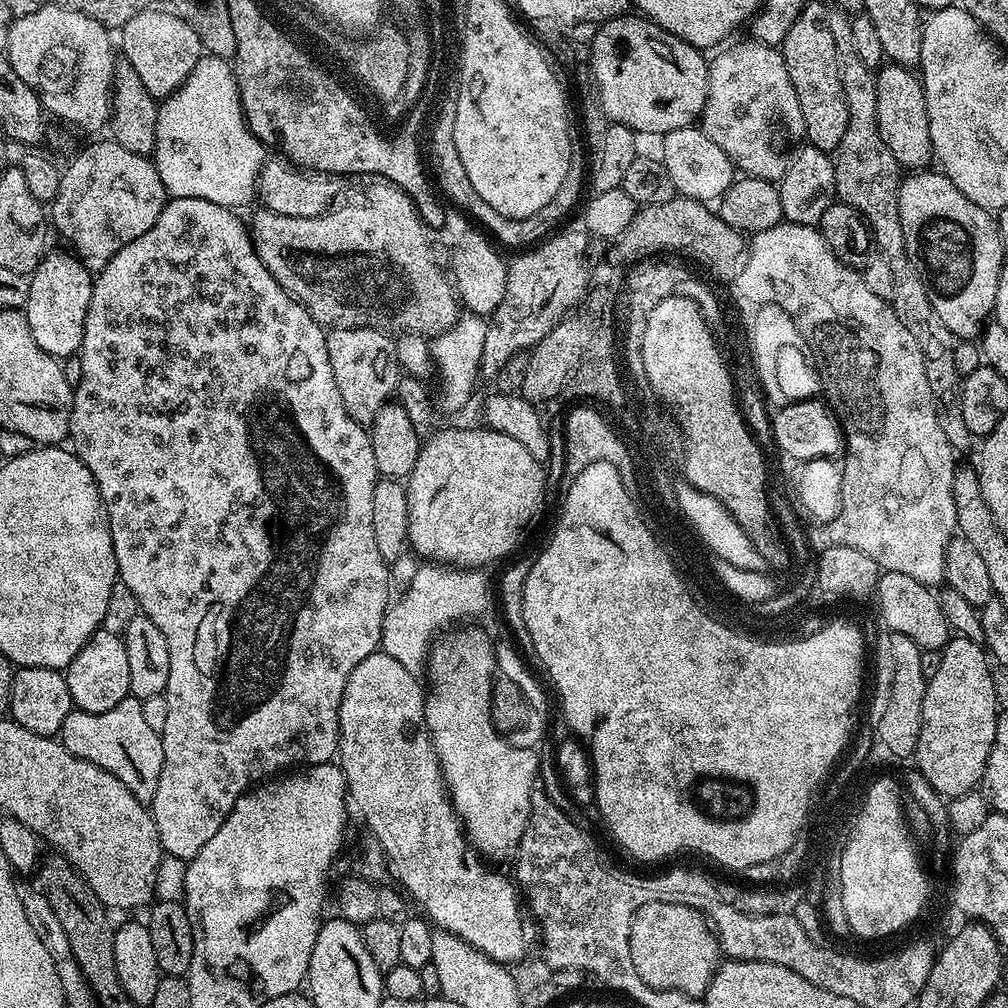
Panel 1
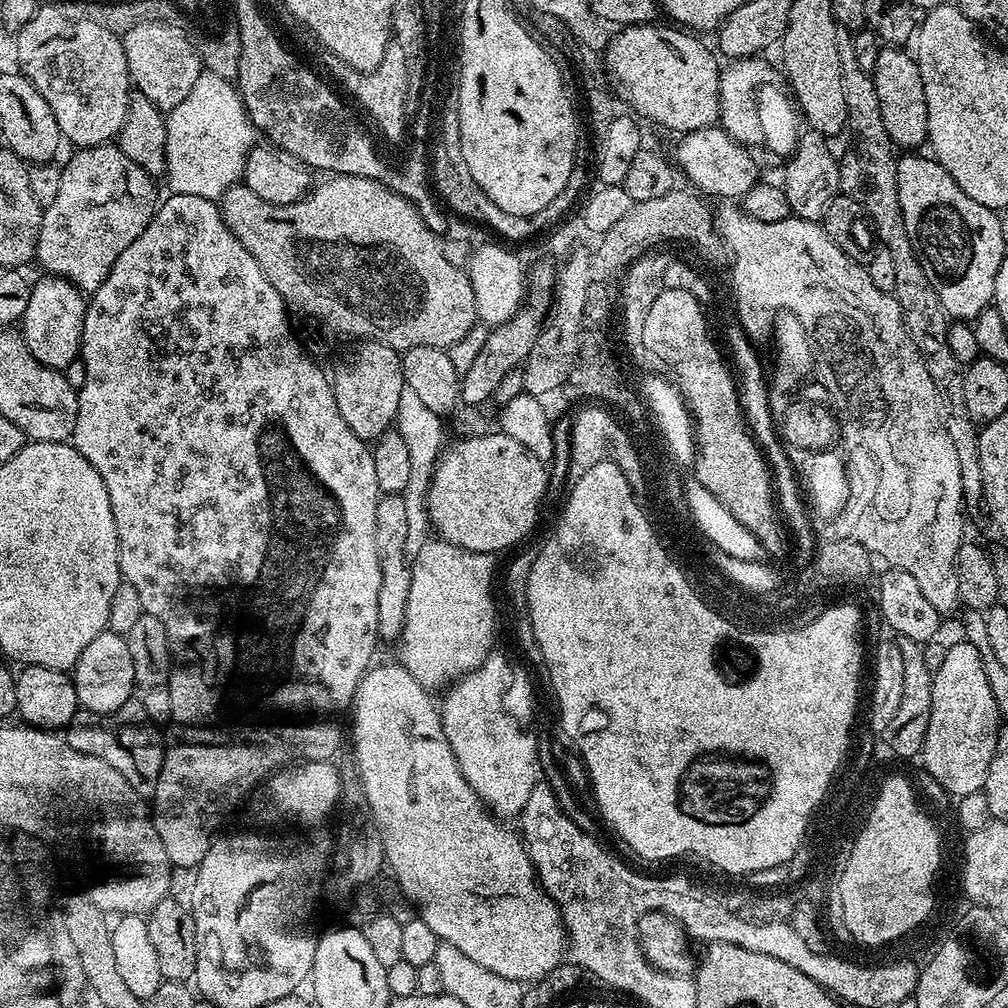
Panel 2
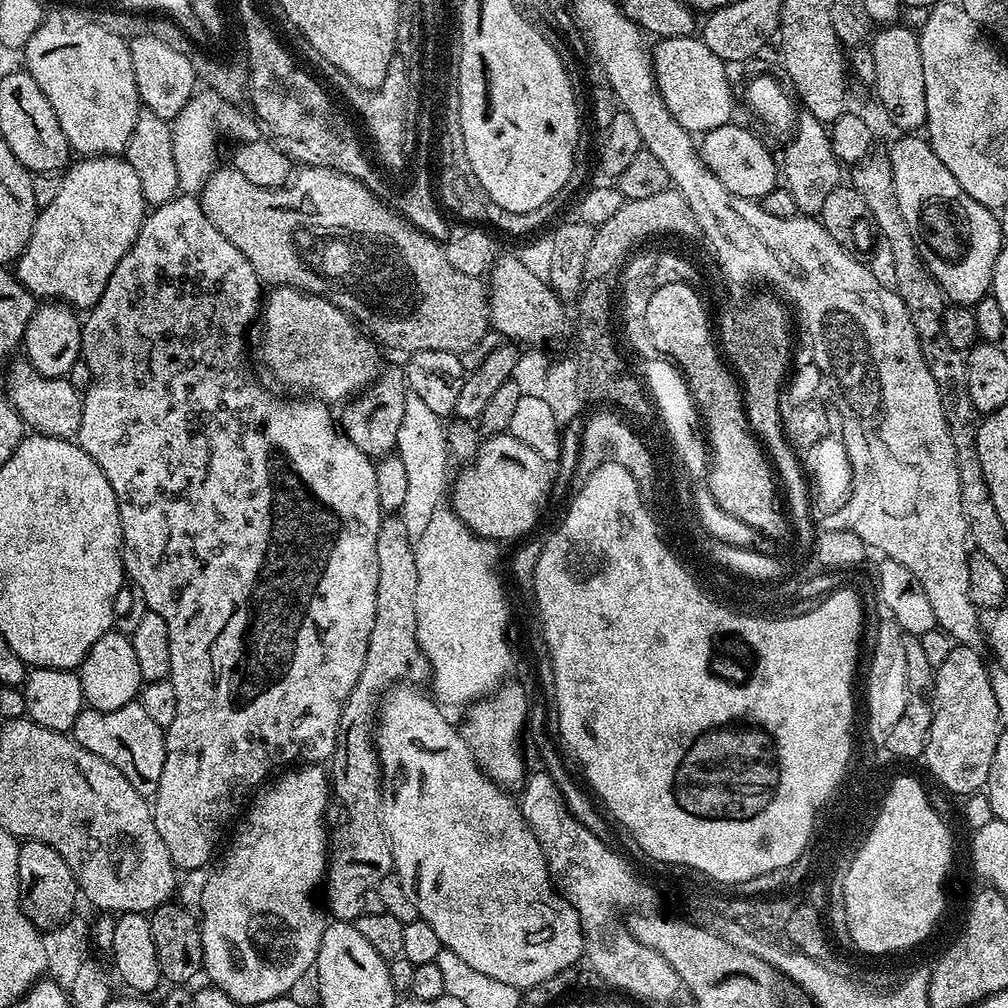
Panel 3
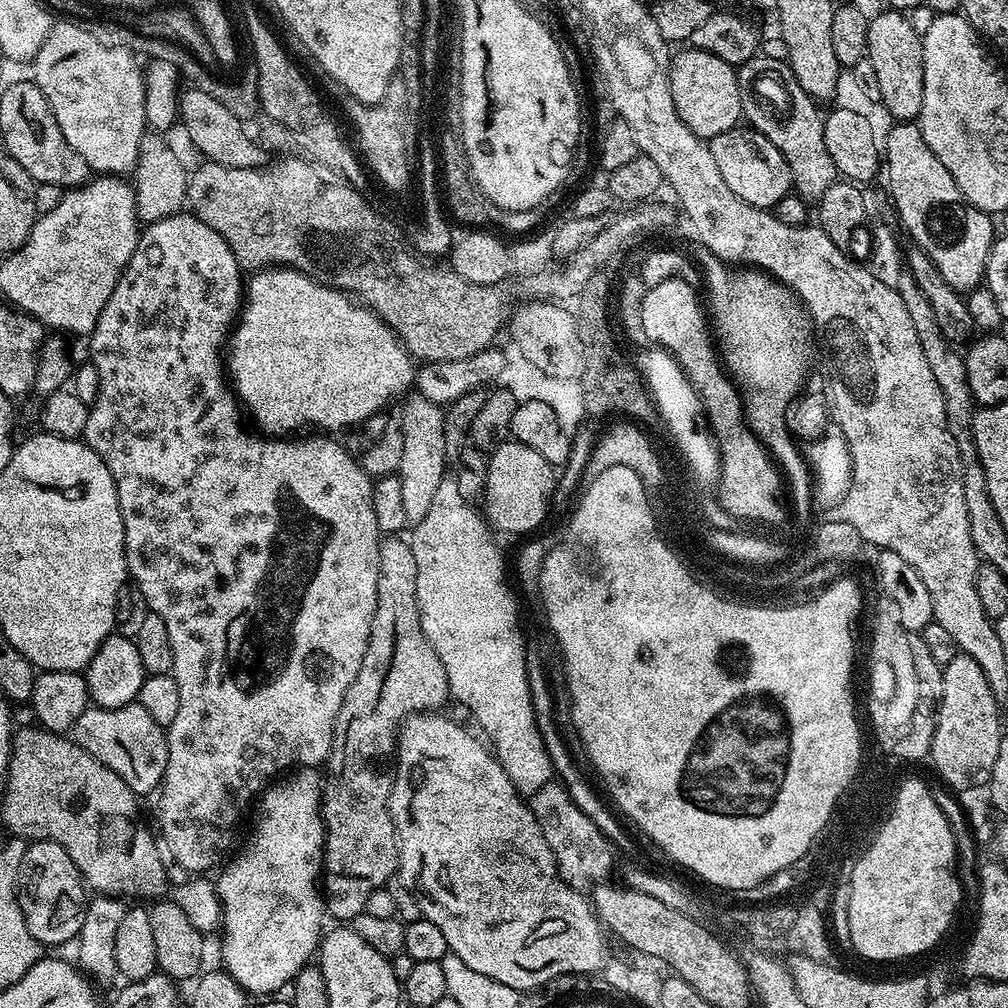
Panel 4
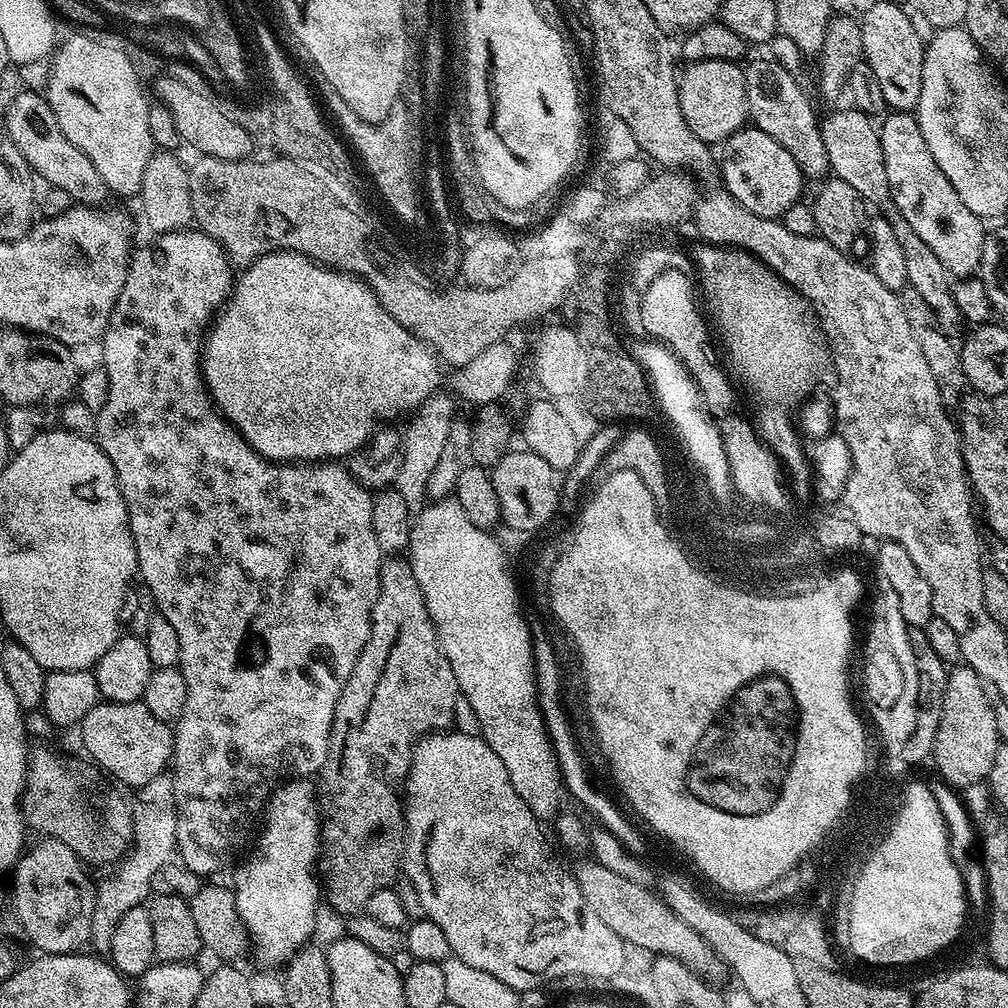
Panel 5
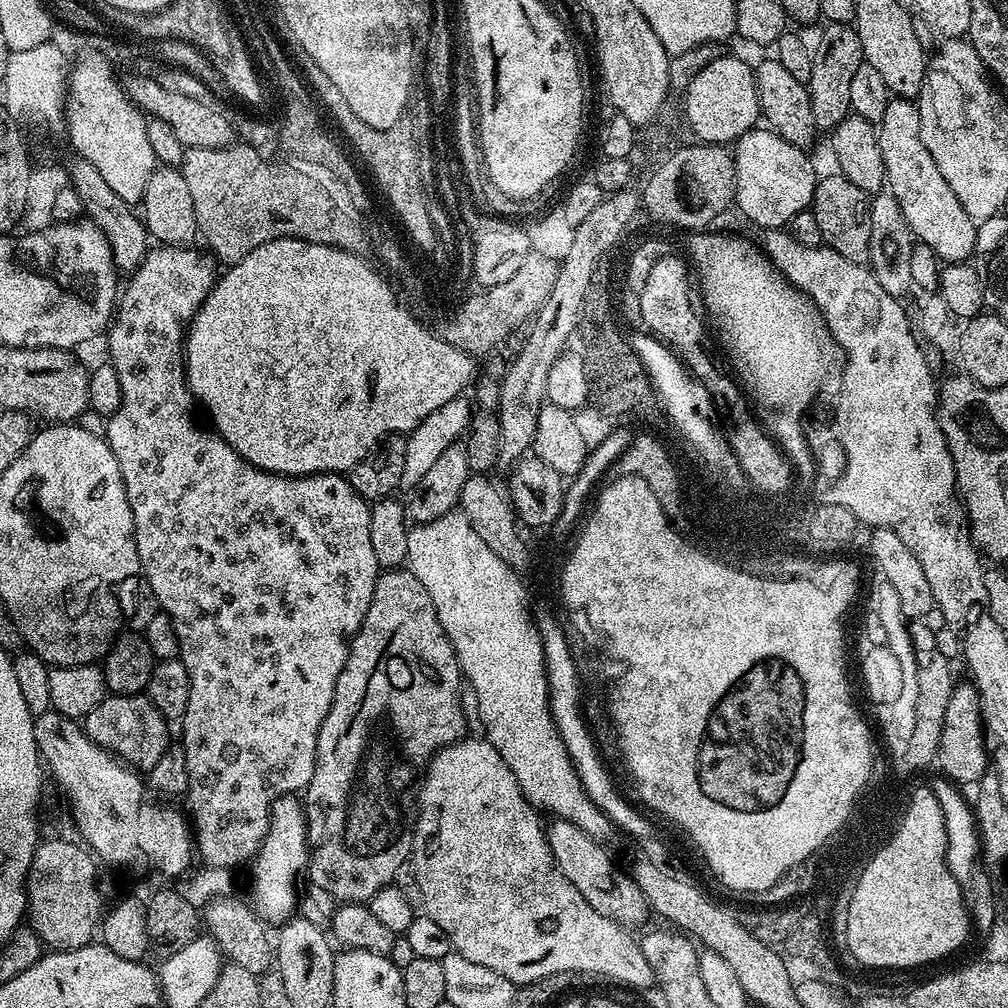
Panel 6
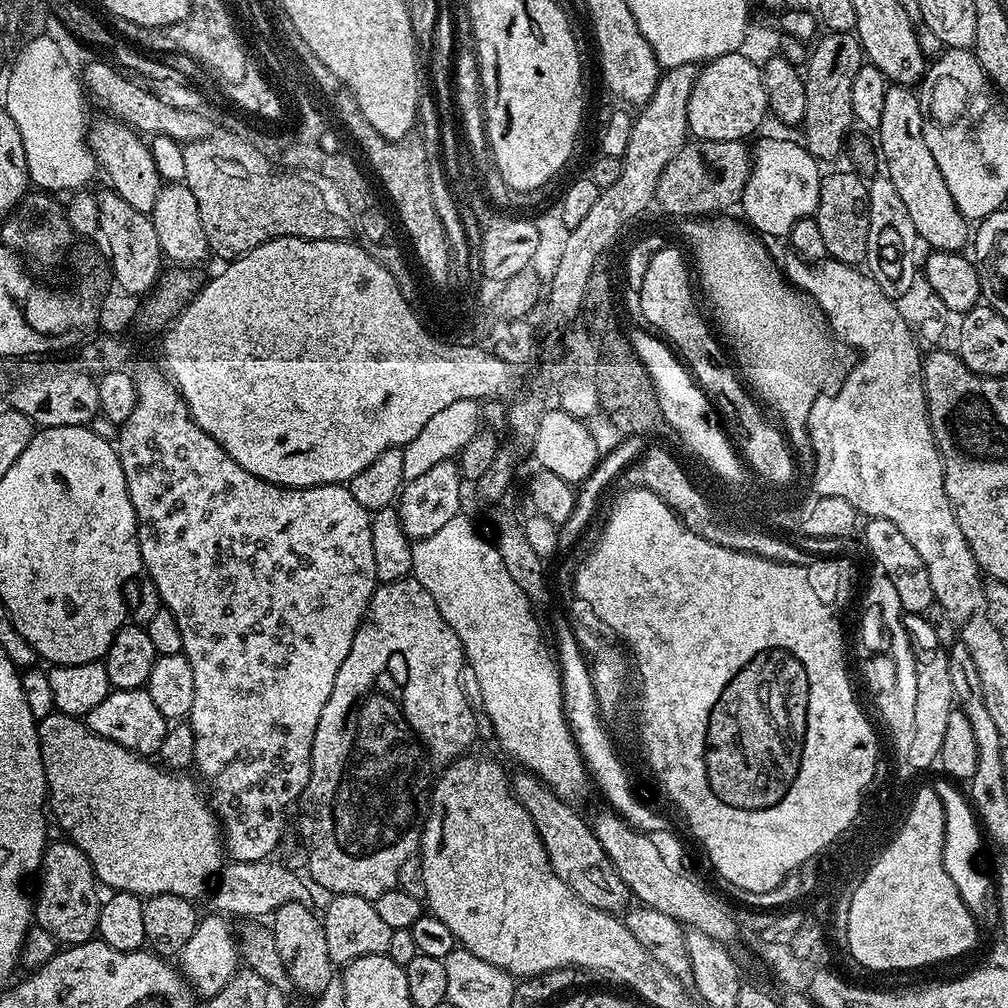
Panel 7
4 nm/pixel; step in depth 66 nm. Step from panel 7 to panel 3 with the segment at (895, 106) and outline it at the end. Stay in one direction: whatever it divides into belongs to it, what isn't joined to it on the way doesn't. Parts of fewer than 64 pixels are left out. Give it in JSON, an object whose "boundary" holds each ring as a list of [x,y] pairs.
{"boundary":[[[900,134],[897,137],[897,140],[892,144],[892,149],[887,149],[886,155],[894,174],[894,194],[898,198],[898,210],[902,210],[902,218],[906,218],[906,226],[910,226],[910,238],[914,238],[914,246],[922,258],[925,268],[938,282],[938,286],[943,290],[945,297],[953,305],[974,306],[983,296],[989,295],[992,287],[992,275],[994,274],[994,262],[998,258],[1001,247],[1006,240],[1005,236],[1000,233],[1000,221],[997,213],[993,209],[974,202],[974,198],[970,198],[970,194],[966,194],[966,190],[962,190],[962,186],[958,186],[957,180],[954,179],[954,174],[950,174],[950,170],[946,170],[946,166],[942,166],[942,158],[938,158],[938,154],[934,154],[932,145],[928,143],[923,135]]]}

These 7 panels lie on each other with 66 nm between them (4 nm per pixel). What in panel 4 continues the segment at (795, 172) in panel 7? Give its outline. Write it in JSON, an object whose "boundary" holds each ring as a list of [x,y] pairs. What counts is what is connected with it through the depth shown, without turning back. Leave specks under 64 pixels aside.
{"boundary":[[[737,126],[726,134],[718,134],[708,144],[710,154],[714,154],[714,163],[718,166],[718,174],[742,202],[750,202],[750,206],[765,210],[775,209],[781,198],[793,191],[790,166],[786,166],[786,158],[760,132],[747,126]]]}

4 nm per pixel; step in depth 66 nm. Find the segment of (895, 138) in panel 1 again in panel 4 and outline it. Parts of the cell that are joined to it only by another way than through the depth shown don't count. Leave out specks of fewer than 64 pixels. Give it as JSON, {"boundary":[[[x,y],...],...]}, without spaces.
{"boundary":[[[887,10],[873,15],[868,21],[868,51],[866,59],[874,62],[874,70],[878,77],[879,103],[896,122],[912,122],[922,110],[922,94],[924,93],[924,63],[922,50],[924,41],[921,33],[907,20],[900,10]]]}

